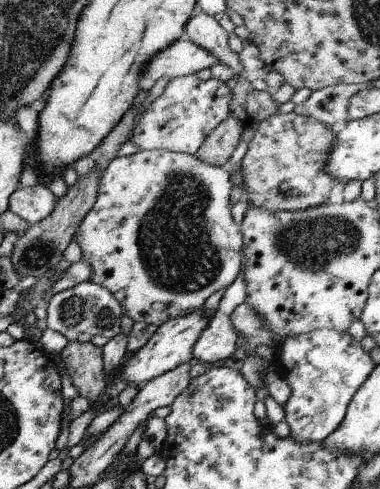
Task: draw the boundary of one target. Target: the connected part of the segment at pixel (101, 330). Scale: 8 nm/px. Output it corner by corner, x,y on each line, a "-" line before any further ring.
90,280
77,283
69,289
55,293
46,302
46,327
58,331
67,341
87,342
95,347
103,347
109,339
119,335
119,321
123,316
122,304
104,287

